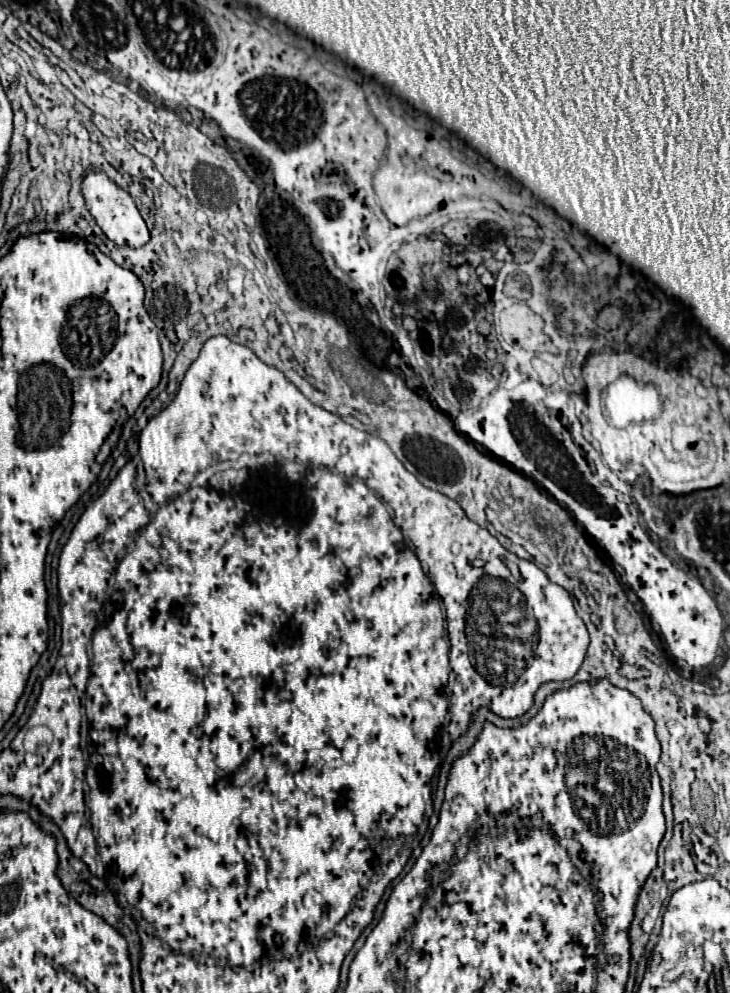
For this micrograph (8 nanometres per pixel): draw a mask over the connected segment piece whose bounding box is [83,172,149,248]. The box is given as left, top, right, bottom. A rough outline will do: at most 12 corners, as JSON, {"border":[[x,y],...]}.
{"border":[[103,172],[85,174],[91,216],[119,246],[147,244],[135,202]]}

